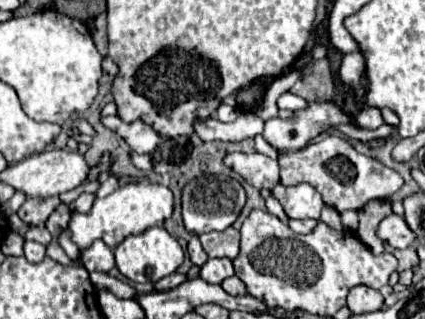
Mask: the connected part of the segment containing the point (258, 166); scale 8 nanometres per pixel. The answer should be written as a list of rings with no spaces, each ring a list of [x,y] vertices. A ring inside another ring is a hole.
[[[230,153],[230,155],[226,155],[224,163],[228,167],[232,167],[240,177],[244,177],[246,183],[250,183],[256,189],[272,189],[276,183],[280,183],[278,161],[268,155]]]

